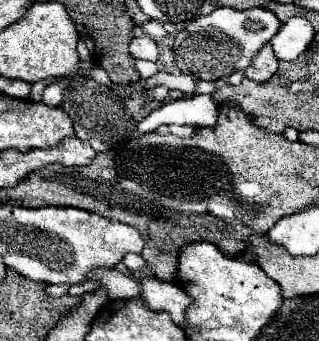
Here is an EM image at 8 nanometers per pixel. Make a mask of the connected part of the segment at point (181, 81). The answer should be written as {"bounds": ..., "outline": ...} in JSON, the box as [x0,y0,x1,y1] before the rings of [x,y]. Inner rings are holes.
{"bounds":[140,72,196,96],"outline":[[[158,72],[156,76],[148,78],[148,80],[140,80],[146,88],[152,86],[168,86],[168,88],[176,88],[182,90],[186,96],[194,96],[196,92],[196,78],[188,76],[188,74],[166,74],[166,72]]]}

